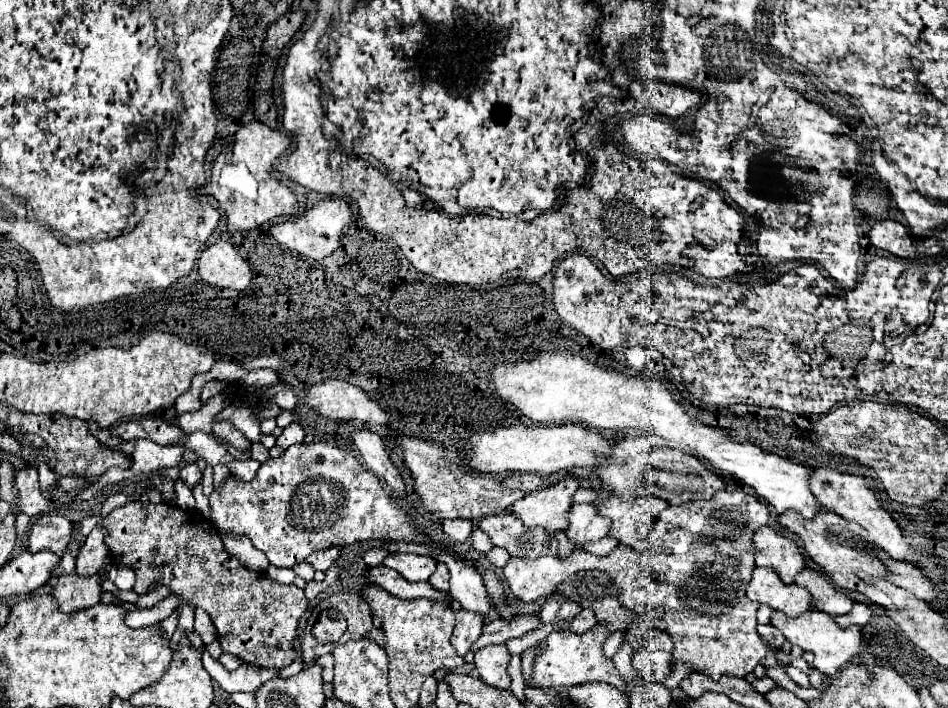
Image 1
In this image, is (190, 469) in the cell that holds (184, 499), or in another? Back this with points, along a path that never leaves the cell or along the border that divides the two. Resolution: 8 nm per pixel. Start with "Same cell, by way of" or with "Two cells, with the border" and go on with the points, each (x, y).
Two cells, with the border (180, 478), (181, 480), (183, 480), (183, 482), (185, 482), (185, 486), (187, 486), (187, 488), (190, 488), (192, 491)

